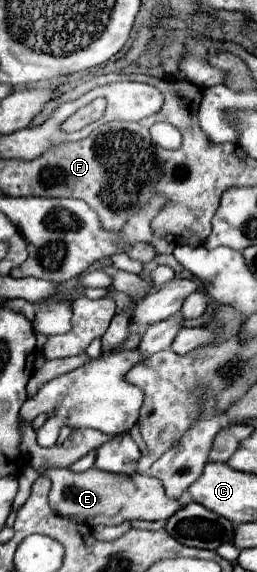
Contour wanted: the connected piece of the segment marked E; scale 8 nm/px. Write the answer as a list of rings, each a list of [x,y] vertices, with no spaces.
[[[48,468],[46,476],[52,480],[50,488],[50,506],[58,516],[72,518],[76,522],[88,526],[114,526],[124,520],[168,520],[184,502],[178,498],[168,498],[164,494],[164,486],[158,478],[150,478],[144,474],[108,474],[98,468],[90,468],[86,472],[72,472],[70,468]]]

